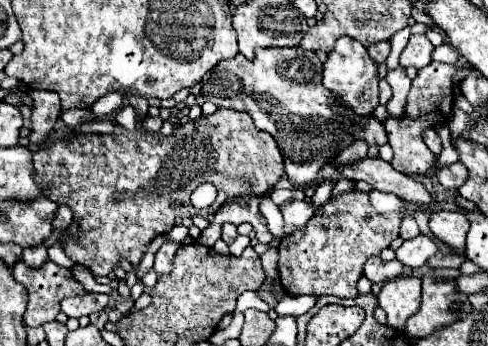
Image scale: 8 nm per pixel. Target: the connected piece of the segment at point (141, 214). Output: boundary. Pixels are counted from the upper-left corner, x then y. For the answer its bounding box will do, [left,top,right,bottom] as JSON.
[33,109,285,277]

